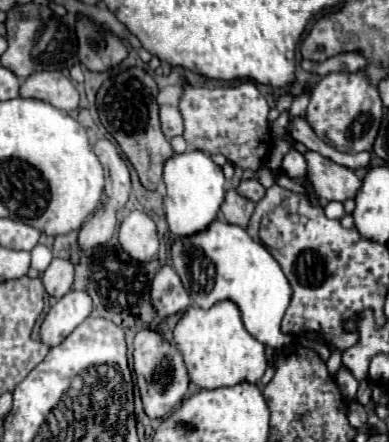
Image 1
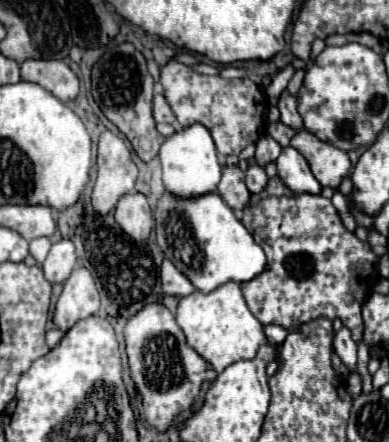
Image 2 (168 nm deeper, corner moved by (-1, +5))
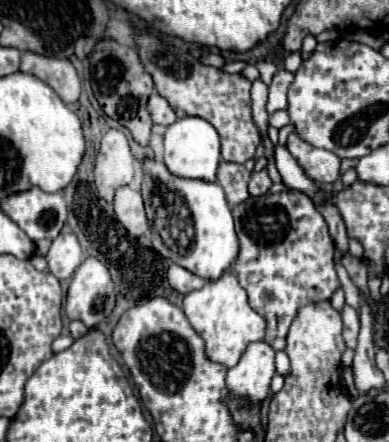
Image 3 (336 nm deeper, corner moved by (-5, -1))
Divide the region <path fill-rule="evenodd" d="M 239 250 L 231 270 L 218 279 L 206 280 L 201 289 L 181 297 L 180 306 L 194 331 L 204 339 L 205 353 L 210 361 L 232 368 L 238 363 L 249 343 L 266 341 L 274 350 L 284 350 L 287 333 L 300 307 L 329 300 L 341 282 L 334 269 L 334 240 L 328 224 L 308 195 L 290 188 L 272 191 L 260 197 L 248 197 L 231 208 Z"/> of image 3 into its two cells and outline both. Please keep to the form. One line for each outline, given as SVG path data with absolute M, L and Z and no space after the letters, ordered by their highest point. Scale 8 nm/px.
M290 188L276 193L268 192L260 197L248 197L246 201L234 205L231 212L239 241L238 255L231 271L248 293L252 309L266 320L264 341L274 350L284 350L288 330L298 309L308 303L329 300L332 294L341 288L341 282L338 281L334 269L335 244L329 233L328 224L308 195Z
M226 270L218 279L206 280L201 289L181 297L180 306L194 331L204 339L205 353L210 361L232 368L238 363L249 343L263 341L266 320L250 305L248 293L233 271Z

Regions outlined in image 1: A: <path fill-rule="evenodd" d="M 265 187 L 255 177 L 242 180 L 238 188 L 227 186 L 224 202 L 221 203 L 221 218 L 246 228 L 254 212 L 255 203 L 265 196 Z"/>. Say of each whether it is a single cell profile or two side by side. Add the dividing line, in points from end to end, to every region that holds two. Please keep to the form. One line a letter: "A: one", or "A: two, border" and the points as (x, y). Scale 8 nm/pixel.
A: two, border (236, 189), (245, 196), (254, 203)

